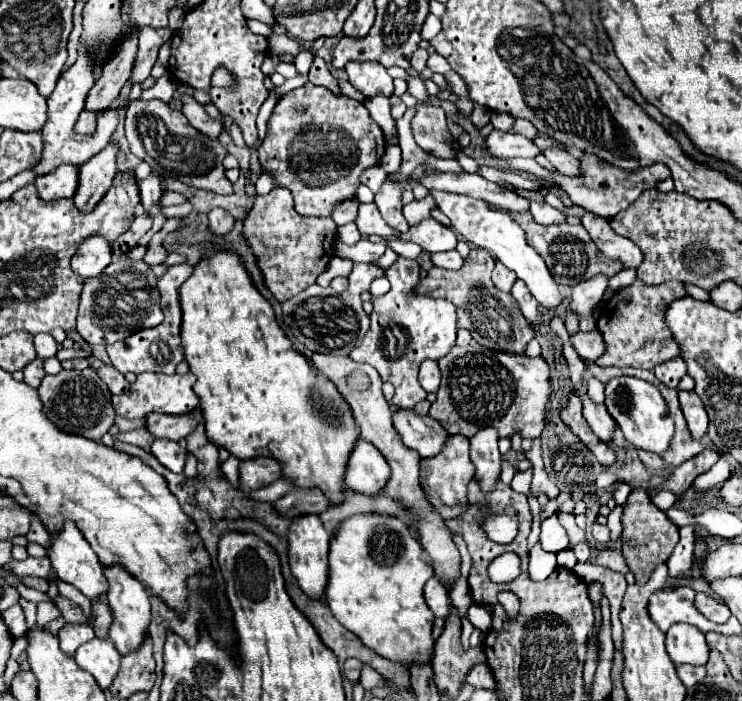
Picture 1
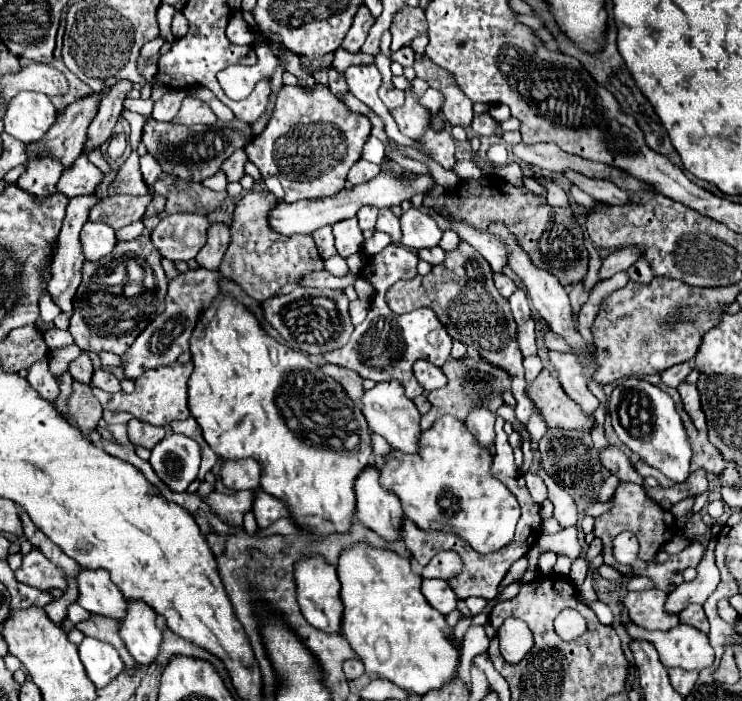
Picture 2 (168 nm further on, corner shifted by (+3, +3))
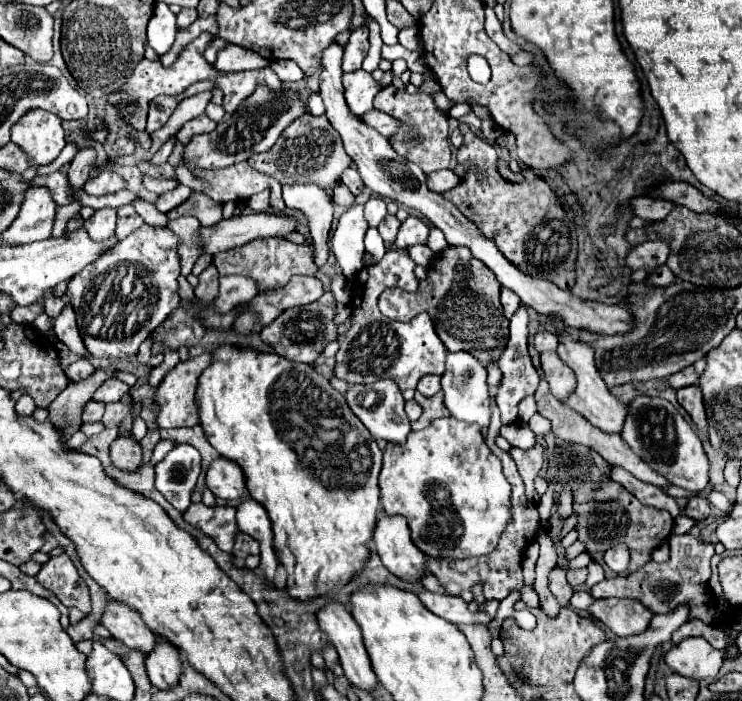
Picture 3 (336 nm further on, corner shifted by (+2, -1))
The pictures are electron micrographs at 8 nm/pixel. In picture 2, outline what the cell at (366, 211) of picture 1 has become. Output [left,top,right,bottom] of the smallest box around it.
[357,207,379,229]

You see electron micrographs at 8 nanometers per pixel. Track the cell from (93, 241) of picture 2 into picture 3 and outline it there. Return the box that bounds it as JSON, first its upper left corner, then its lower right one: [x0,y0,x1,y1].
[84,207,116,241]

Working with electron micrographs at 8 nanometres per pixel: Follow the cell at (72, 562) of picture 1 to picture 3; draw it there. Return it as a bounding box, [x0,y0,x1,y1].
[102,601,156,655]

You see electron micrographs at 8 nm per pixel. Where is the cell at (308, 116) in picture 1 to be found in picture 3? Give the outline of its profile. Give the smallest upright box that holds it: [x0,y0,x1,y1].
[248,113,352,191]

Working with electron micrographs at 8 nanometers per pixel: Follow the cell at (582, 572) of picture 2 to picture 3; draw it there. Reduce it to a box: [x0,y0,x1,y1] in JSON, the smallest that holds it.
[570,591,594,611]

